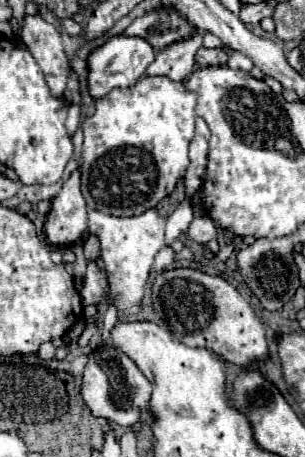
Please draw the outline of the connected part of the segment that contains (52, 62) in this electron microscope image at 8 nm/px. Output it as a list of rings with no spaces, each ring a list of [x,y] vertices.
[[[25,16],[21,40],[45,74],[51,96],[61,98],[69,78],[69,60],[61,44],[61,32],[41,16]]]

